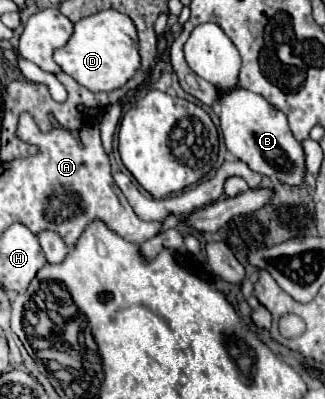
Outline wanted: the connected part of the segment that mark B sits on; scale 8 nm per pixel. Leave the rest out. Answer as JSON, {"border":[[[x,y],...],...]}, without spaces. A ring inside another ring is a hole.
{"border":[[[200,24],[190,34],[184,46],[186,62],[190,68],[210,84],[218,88],[218,116],[220,130],[226,142],[226,148],[242,162],[246,162],[252,170],[262,176],[270,176],[288,186],[300,186],[304,182],[304,152],[300,142],[292,136],[288,128],[288,120],[284,112],[268,104],[262,96],[238,88],[238,72],[240,72],[240,54],[228,36],[222,32],[218,24]]]}

